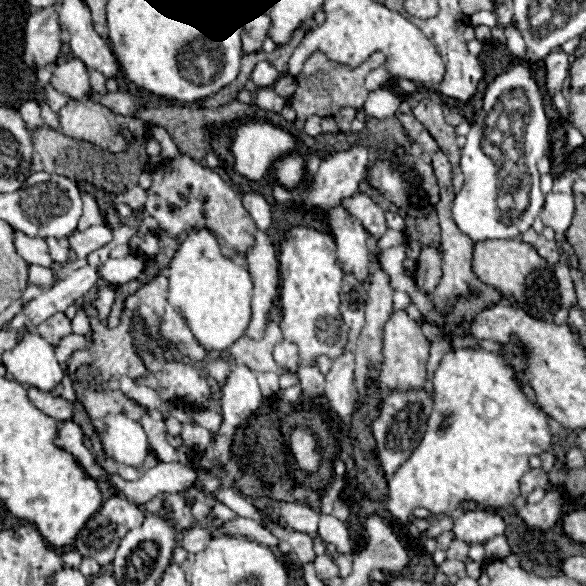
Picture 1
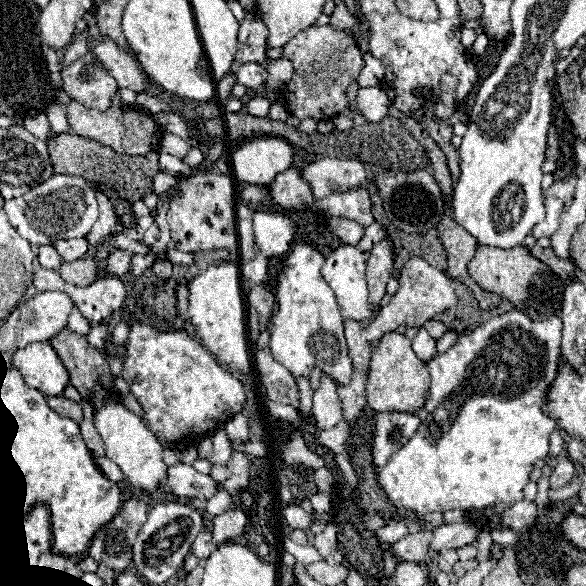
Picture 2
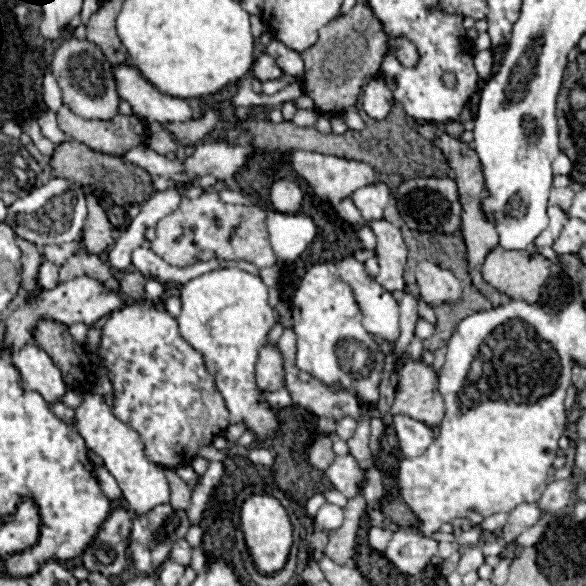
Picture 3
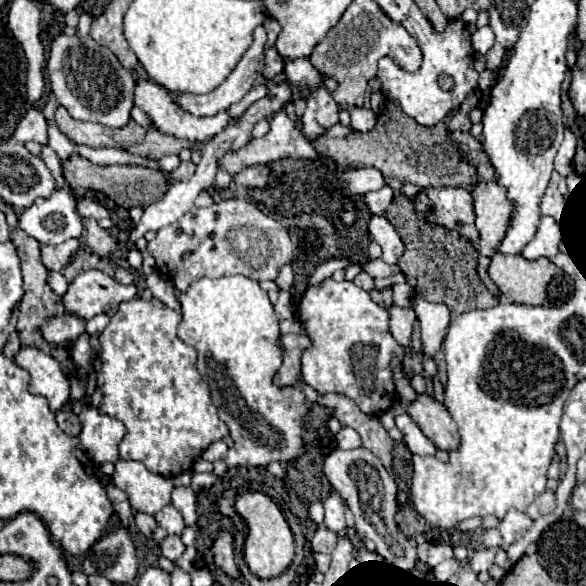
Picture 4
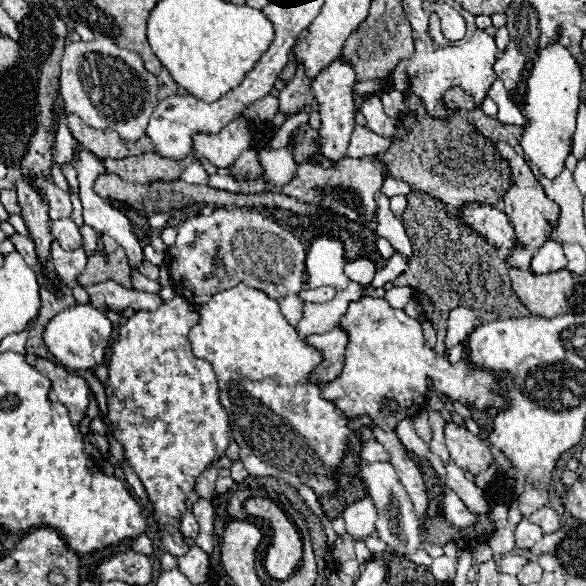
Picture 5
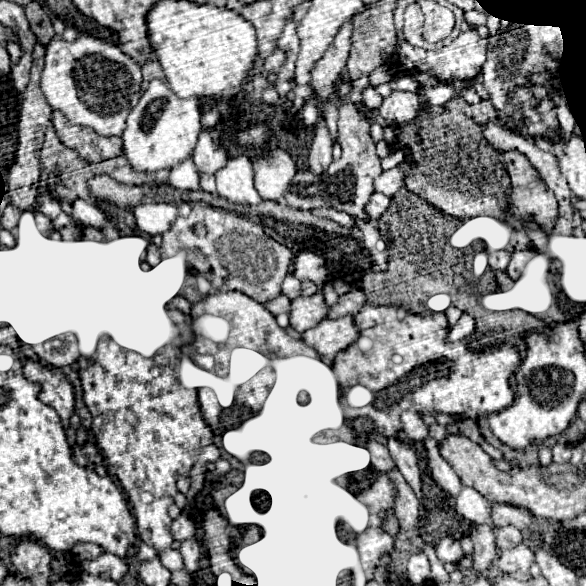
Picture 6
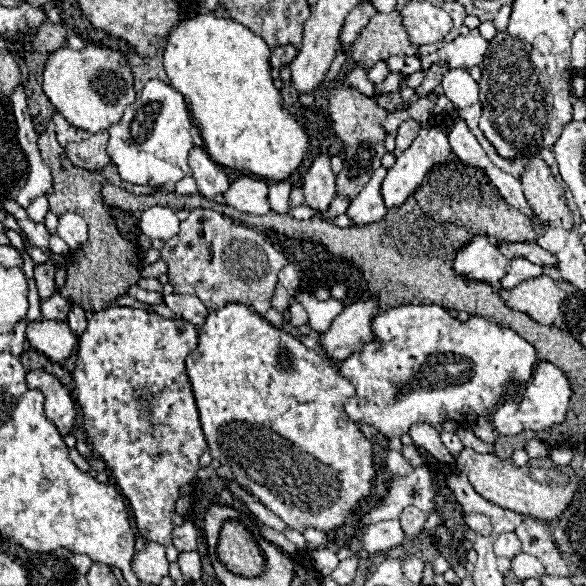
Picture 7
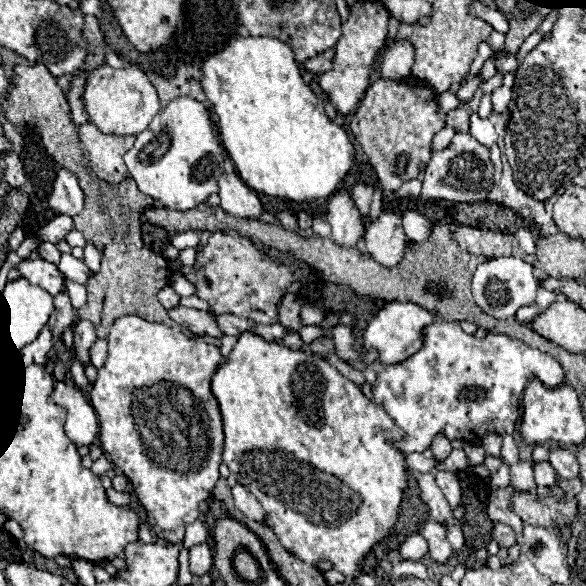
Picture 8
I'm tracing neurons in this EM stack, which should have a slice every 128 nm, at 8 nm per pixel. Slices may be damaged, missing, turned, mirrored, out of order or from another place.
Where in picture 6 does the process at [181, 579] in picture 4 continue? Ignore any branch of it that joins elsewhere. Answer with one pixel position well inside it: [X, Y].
[171, 559]

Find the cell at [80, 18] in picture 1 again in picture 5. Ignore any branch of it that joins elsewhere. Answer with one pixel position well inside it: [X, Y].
[222, 150]

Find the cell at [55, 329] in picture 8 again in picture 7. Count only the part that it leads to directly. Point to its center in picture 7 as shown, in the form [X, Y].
[45, 275]

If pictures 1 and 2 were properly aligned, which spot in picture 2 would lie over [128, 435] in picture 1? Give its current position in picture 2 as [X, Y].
[138, 434]

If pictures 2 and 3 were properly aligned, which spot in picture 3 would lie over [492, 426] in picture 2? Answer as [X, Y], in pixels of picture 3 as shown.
[500, 425]

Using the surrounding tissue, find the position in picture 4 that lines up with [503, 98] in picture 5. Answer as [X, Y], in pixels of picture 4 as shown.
[488, 93]

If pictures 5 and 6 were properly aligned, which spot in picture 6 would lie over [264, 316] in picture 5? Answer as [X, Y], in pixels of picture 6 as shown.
[248, 311]

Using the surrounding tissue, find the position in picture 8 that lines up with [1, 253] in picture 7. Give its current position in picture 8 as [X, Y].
[25, 258]

